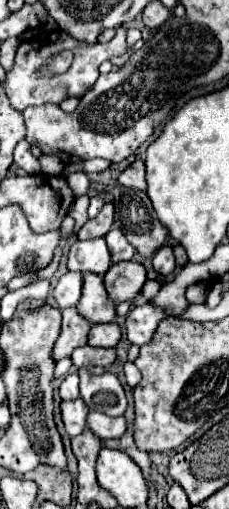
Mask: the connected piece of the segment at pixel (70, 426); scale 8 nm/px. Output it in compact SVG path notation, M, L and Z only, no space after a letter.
M82 399L62 401L60 403L60 415L62 415L62 423L66 427L66 433L70 437L76 437L86 429L88 407L86 407L86 403Z

